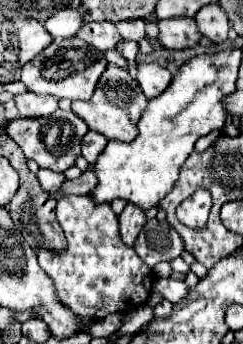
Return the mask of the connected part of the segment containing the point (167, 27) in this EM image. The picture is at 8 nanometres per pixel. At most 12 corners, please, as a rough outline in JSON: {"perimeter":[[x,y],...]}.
{"perimeter":[[193,18],[159,20],[159,44],[193,48],[201,32]]}

